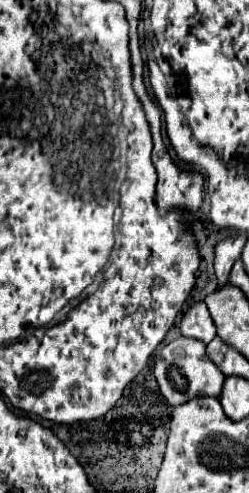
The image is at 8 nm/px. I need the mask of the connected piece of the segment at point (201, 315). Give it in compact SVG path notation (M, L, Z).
M201 301L201 303L195 303L181 319L181 335L183 337L193 337L193 339L199 339L203 341L205 345L209 341L213 341L213 337L217 337L217 329L215 329L215 323L209 315L209 309L207 305Z

